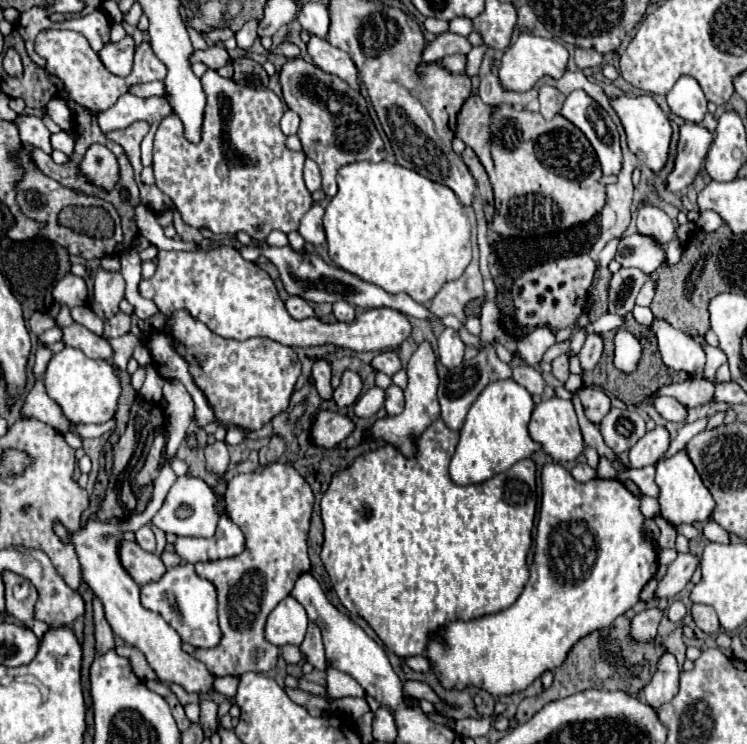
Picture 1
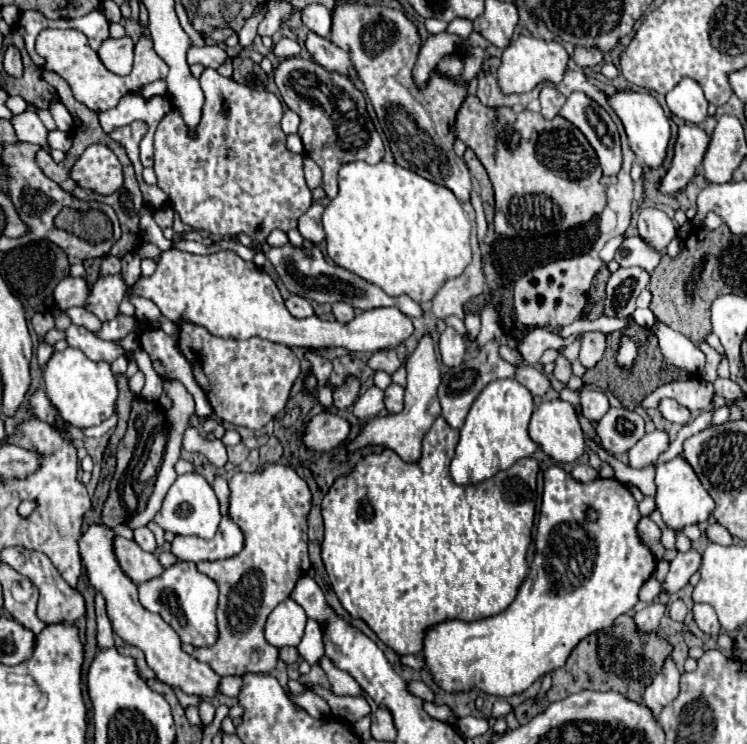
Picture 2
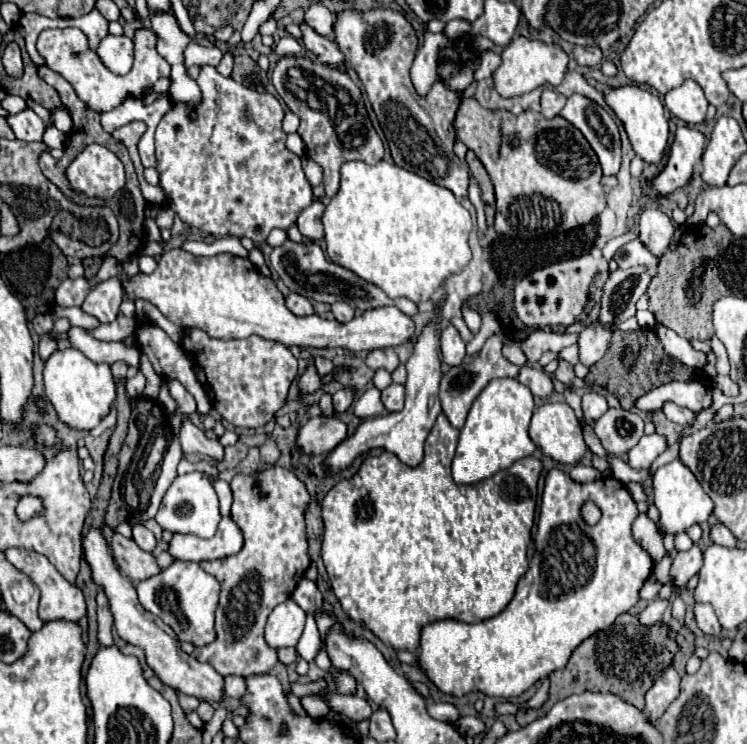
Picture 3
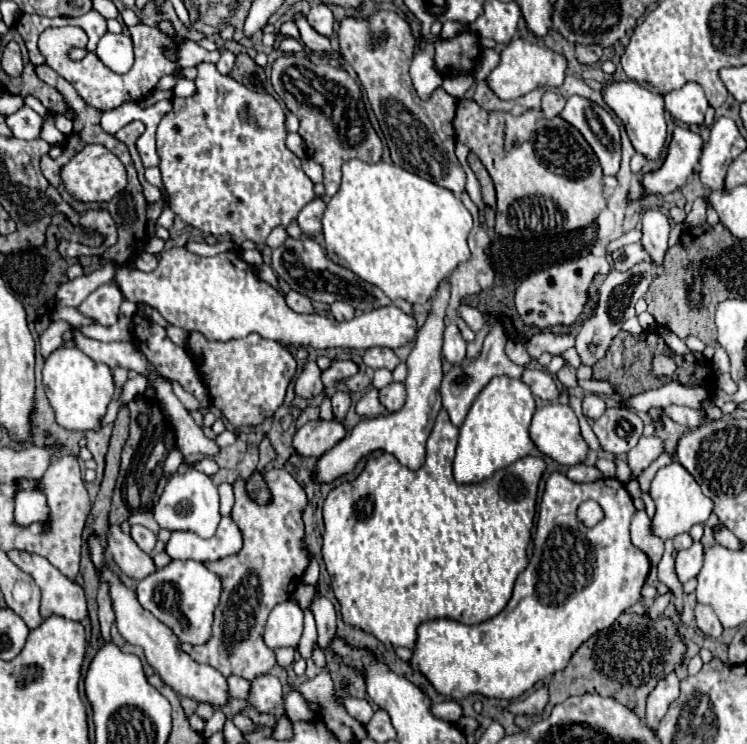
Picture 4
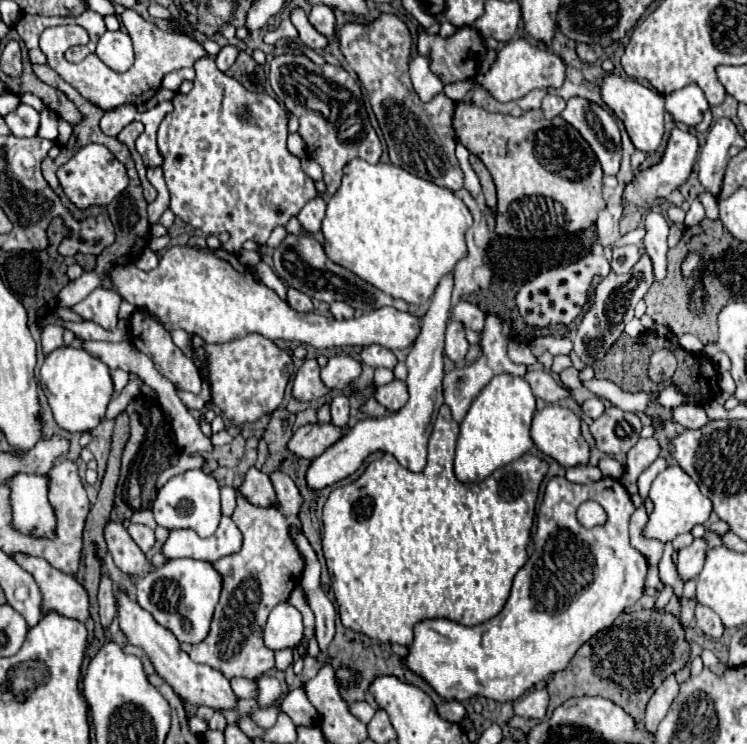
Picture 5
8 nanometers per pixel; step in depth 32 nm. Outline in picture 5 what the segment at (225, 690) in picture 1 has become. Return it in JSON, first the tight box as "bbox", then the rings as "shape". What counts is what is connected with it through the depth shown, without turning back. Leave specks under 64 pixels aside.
{"bbox":[230,678,256,698],"shape":[[[232,678],[230,686],[232,686],[232,692],[234,692],[236,698],[256,696],[256,684],[252,680],[248,680],[248,678]]]}

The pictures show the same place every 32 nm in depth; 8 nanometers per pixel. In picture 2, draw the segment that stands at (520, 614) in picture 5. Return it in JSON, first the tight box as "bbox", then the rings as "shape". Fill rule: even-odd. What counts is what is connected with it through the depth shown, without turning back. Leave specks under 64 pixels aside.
{"bbox":[424,466,656,698],"shape":[[[548,466],[544,470],[536,554],[530,564],[526,582],[522,584],[516,600],[504,612],[476,622],[442,622],[426,632],[424,660],[436,684],[446,692],[466,692],[470,688],[478,688],[486,694],[506,698],[524,692],[544,674],[562,668],[582,638],[608,628],[620,614],[626,614],[638,602],[642,584],[654,574],[656,558],[638,536],[640,518],[642,514],[638,512],[638,502],[634,500],[632,492],[616,478],[596,478],[582,484],[576,482],[562,466]],[[588,508],[596,510],[596,520],[586,516]]]}

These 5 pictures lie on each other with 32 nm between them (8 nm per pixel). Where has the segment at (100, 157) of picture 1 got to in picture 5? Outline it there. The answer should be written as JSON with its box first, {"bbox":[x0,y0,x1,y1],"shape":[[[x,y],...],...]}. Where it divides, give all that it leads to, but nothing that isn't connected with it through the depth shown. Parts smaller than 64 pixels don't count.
{"bbox":[58,144,128,208],"shape":[[[98,144],[84,146],[74,158],[70,158],[70,162],[66,162],[58,170],[58,178],[60,178],[60,184],[66,192],[66,196],[76,206],[82,206],[82,208],[86,208],[90,204],[106,206],[128,186],[128,174],[126,174],[124,164],[118,162],[106,146],[98,146]]]}

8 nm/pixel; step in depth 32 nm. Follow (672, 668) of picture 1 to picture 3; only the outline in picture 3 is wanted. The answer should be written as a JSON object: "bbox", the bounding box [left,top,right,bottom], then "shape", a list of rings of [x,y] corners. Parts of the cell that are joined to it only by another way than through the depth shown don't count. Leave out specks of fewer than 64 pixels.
{"bbox":[646,666,680,722],"shape":[[[670,666],[656,678],[656,684],[652,684],[652,688],[646,692],[646,712],[652,722],[656,722],[664,714],[668,704],[678,698],[678,690],[680,676],[674,666]]]}

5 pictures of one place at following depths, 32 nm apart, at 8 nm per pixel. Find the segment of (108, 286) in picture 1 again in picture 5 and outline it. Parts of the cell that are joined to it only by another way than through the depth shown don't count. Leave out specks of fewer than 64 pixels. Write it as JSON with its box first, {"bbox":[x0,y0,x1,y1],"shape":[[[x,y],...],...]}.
{"bbox":[74,288,122,328],"shape":[[[96,288],[90,296],[86,296],[74,310],[84,318],[100,324],[102,328],[114,328],[118,322],[118,308],[122,296],[114,288]]]}

